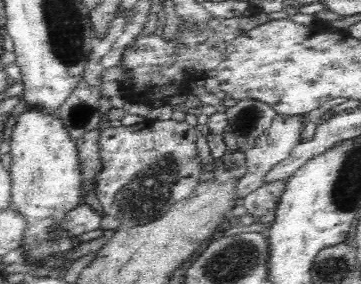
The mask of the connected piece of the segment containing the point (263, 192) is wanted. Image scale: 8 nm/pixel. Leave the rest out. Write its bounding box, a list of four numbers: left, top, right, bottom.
[241,179,286,224]

